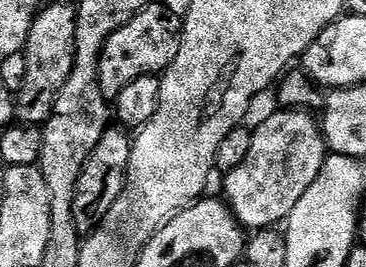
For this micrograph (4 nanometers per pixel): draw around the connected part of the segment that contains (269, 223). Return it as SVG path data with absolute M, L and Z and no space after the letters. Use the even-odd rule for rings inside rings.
M283 108L278 112L280 114L269 115L259 127L254 127L245 160L237 164L237 168L226 171L224 177L227 178L223 182L223 190L227 193L225 201L239 225L251 232L278 227L289 217L293 208L297 208L297 200L309 192L309 184L317 180L329 153L314 113L303 108Z

